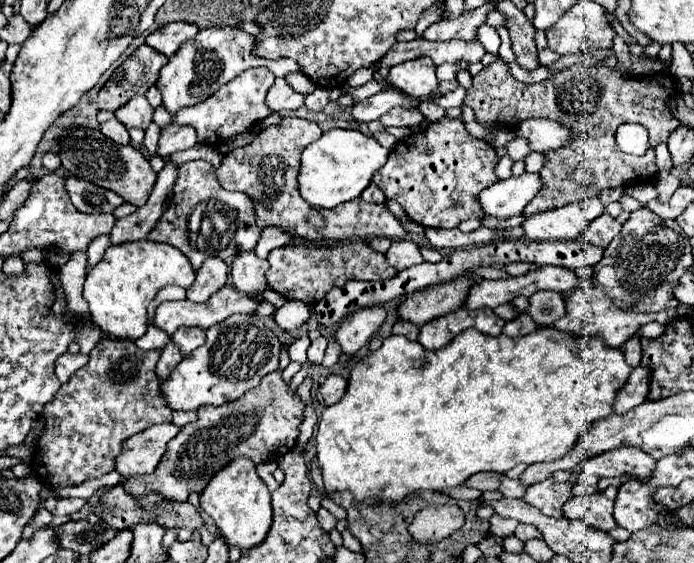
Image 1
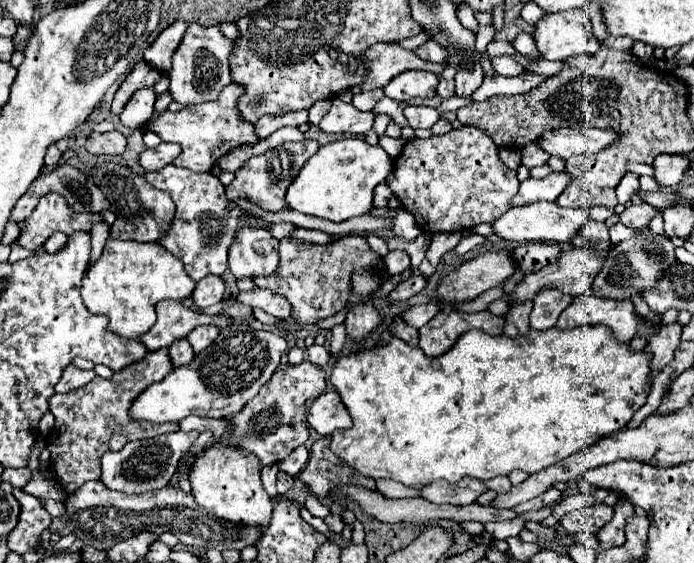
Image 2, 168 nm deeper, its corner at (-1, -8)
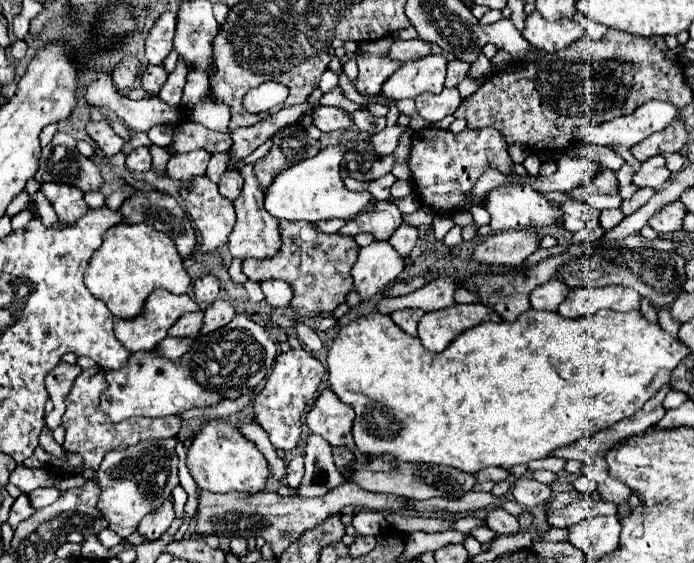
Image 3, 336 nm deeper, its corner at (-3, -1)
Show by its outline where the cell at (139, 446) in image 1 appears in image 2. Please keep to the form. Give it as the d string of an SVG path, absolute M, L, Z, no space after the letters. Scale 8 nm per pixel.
M197 431L191 433L165 433L157 435L153 439L141 439L141 441L129 441L125 443L123 449L119 451L109 451L101 459L101 481L121 493L145 493L145 491L155 491L161 489L169 483L173 471L177 469L177 461L187 453L187 449L195 443L199 437Z

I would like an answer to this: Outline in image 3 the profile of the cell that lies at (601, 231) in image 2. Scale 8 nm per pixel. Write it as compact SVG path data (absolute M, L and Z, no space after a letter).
M567 200L559 208L563 212L561 224L571 234L575 234L575 232L579 232L583 228L589 228L589 230L599 228L599 210L595 210L591 204L579 202L579 200L577 202L575 200Z

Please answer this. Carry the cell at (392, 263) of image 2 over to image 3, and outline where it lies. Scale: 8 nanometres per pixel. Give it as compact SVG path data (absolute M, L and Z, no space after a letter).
M403 222L403 224L393 232L393 236L389 238L389 244L391 244L401 256L407 256L407 254L413 250L417 238L419 238L419 230L417 230L415 226Z

